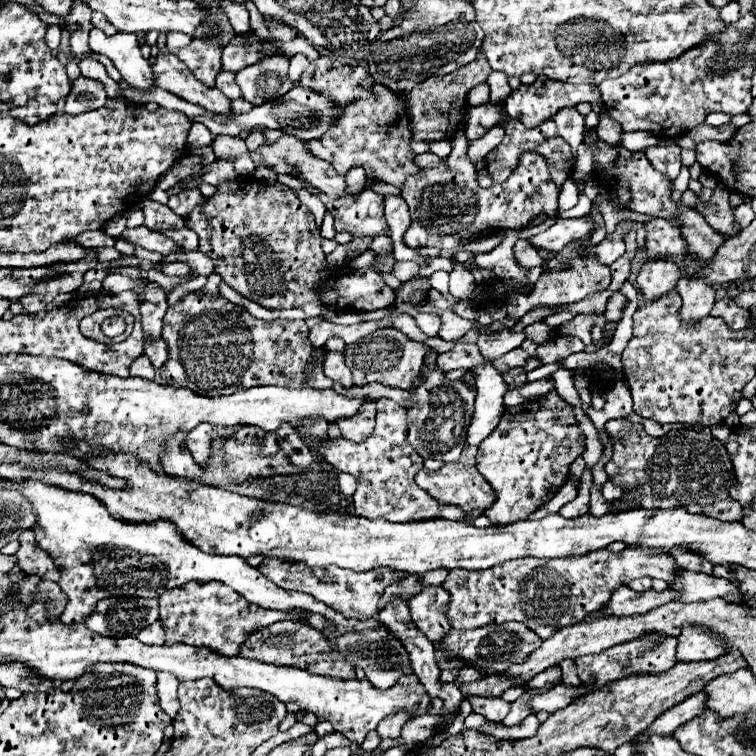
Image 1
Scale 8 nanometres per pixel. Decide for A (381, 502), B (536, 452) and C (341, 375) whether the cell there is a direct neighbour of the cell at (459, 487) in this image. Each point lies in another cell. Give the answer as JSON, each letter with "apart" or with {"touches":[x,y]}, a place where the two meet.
{"A":{"touches":[434,495]},"B":{"touches":[484,478]},"C":"apart"}

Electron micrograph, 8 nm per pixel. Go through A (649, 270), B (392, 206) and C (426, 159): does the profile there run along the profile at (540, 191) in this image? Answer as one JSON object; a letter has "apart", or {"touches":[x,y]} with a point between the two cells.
{"A":"apart","B":{"touches":[411,219]},"C":{"touches":[434,167]}}

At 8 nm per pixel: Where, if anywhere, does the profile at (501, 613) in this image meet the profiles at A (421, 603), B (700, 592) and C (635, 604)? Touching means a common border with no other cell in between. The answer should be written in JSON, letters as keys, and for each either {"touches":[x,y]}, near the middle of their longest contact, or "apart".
{"A":{"touches":[448,605]},"B":{"touches":[676,577]},"C":{"touches":[612,594]}}

